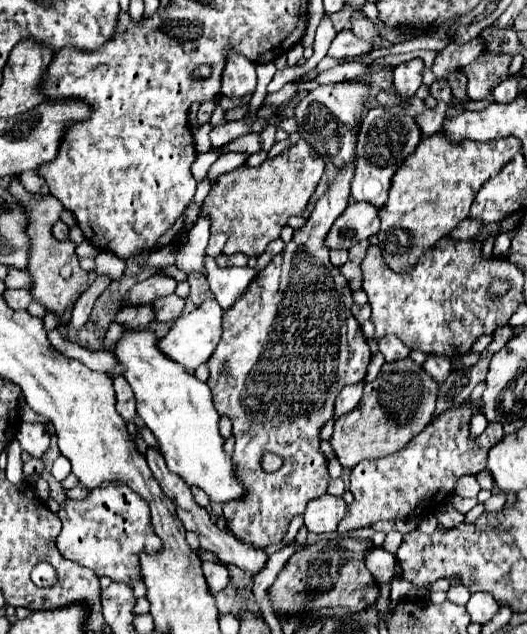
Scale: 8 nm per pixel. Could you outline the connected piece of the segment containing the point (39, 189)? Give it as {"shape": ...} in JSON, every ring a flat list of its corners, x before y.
{"shape":[[25,171,19,175,19,179,21,179,21,185,25,187,25,191,33,191,33,195,49,195,45,181,35,171]]}

